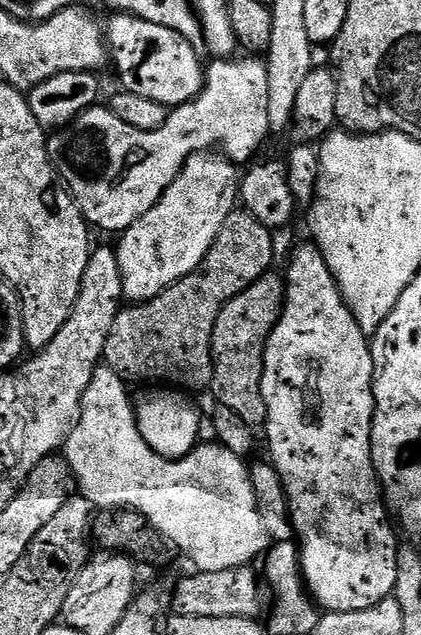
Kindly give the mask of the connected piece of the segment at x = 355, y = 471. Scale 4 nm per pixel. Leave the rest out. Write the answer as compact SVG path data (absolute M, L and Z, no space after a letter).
M313 244L302 246L294 254L290 267L284 270L286 288L286 306L282 309L282 318L276 324L272 336L268 336L268 344L264 352L264 368L262 369L262 395L266 405L266 442L270 445L269 461L276 468L286 490L286 501L290 504L289 517L294 523L294 534L302 551L302 575L306 577L306 586L314 595L314 601L323 611L339 614L340 612L356 612L367 610L380 600L391 597L398 579L398 552L400 542L394 539L394 532L386 523L386 506L383 491L380 489L378 474L374 470L370 437L374 423L374 365L370 355L368 336L356 324L348 304L342 299L336 280L319 252Z

